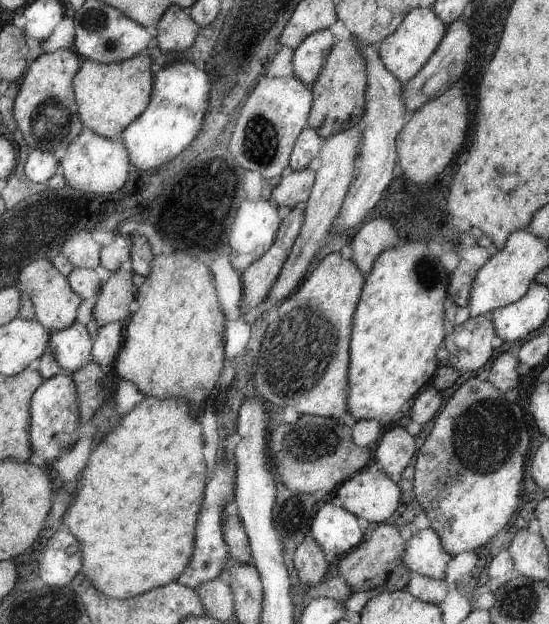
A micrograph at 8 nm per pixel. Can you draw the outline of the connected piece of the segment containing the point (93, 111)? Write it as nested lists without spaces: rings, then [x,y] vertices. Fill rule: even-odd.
[[[134,55],[114,64],[100,64],[95,60],[82,60],[81,69],[74,77],[74,94],[78,102],[78,114],[85,128],[99,135],[118,139],[130,123],[145,113],[152,97],[151,59],[147,55]]]

